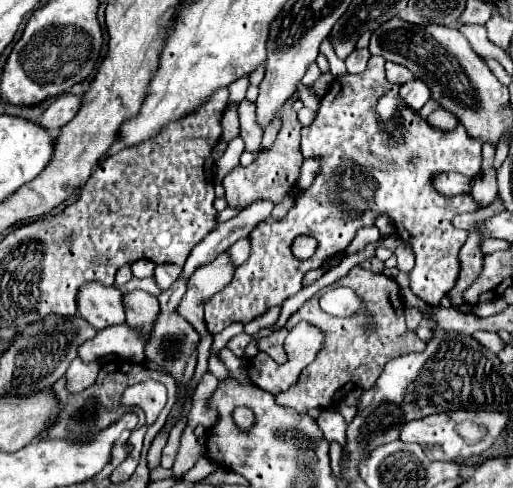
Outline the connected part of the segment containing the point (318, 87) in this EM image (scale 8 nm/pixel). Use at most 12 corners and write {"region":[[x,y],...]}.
{"region":[[321,73],[321,77],[309,85],[313,95],[325,95],[329,83],[331,73]]}

